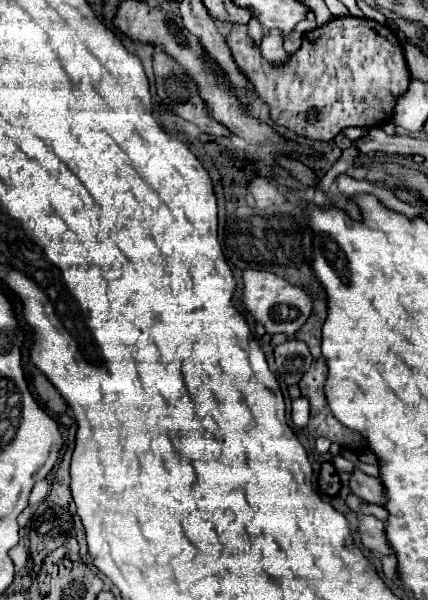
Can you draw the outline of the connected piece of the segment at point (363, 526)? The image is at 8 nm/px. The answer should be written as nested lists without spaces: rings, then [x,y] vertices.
[[[360,516],[358,518],[358,534],[360,534],[360,542],[366,548],[376,550],[380,554],[392,554],[390,546],[386,544],[386,538],[384,538],[382,520],[378,520],[374,516]]]

